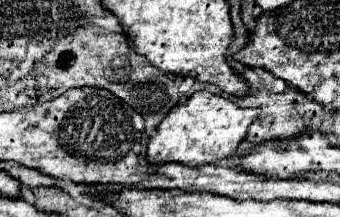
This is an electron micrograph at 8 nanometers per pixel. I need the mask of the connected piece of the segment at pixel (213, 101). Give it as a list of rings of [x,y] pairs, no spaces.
[[[194,92],[186,104],[174,106],[160,122],[156,134],[148,142],[148,162],[154,166],[166,162],[180,162],[188,166],[216,164],[236,152],[238,144],[246,138],[248,126],[256,120],[258,114],[258,108],[240,108],[228,98],[216,96],[212,92]]]

